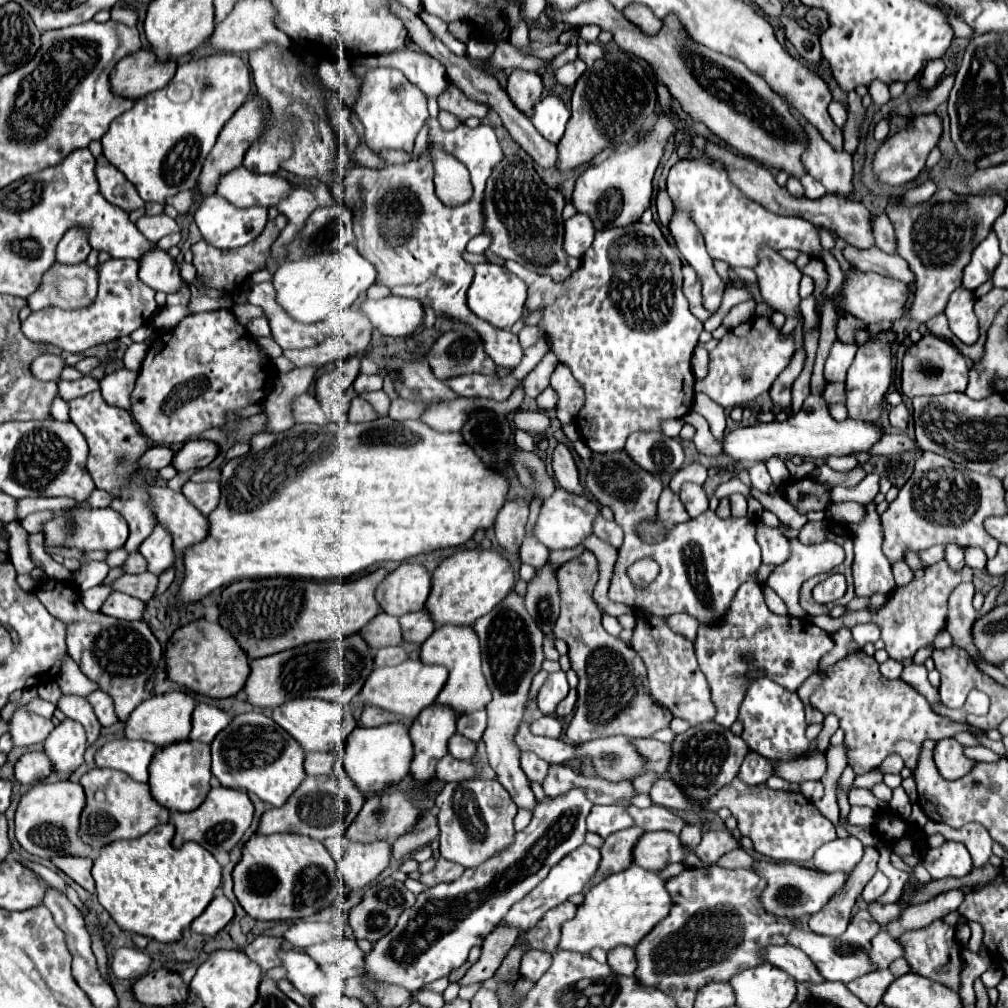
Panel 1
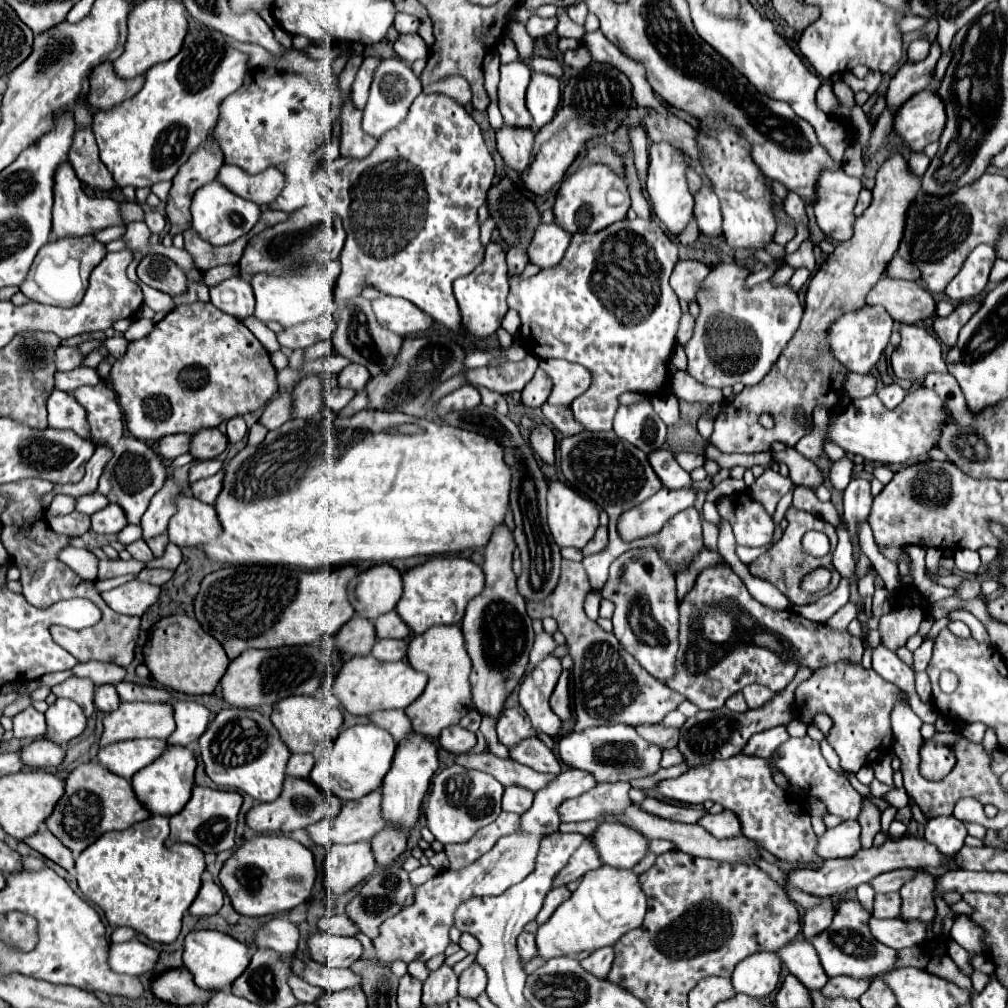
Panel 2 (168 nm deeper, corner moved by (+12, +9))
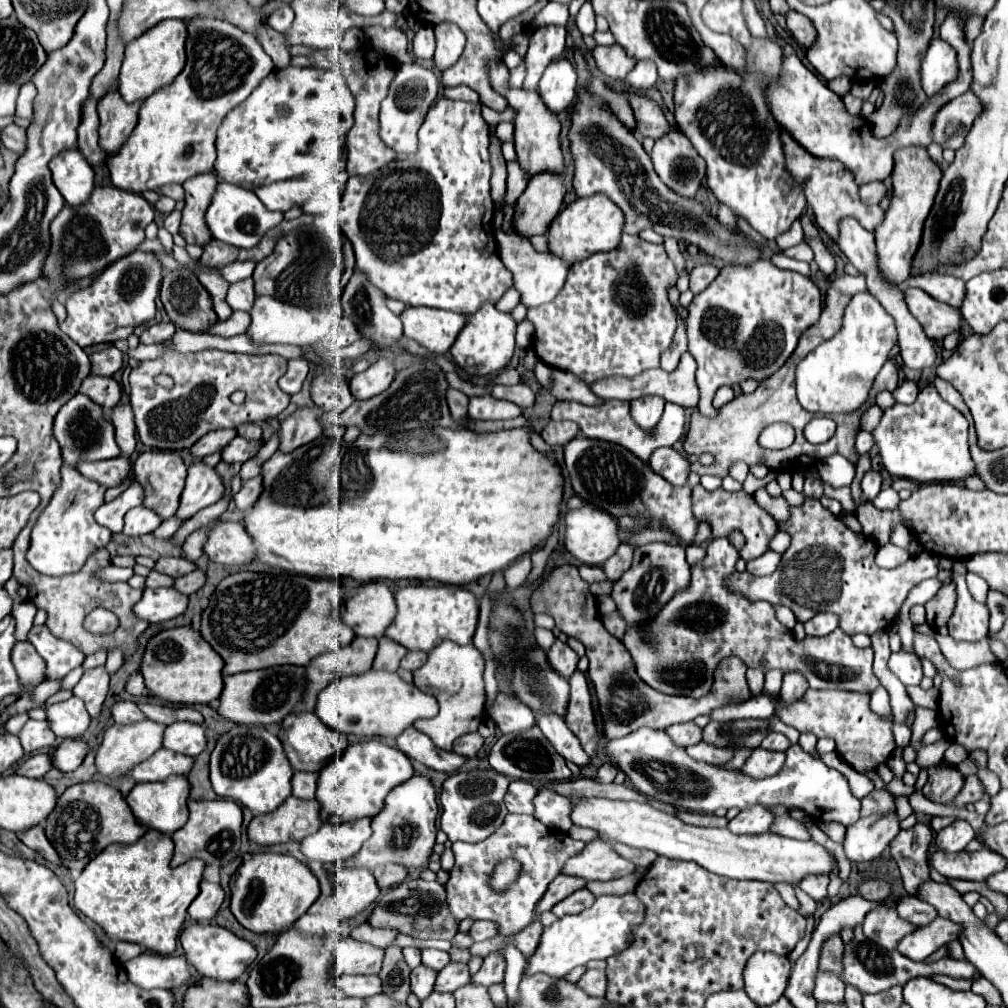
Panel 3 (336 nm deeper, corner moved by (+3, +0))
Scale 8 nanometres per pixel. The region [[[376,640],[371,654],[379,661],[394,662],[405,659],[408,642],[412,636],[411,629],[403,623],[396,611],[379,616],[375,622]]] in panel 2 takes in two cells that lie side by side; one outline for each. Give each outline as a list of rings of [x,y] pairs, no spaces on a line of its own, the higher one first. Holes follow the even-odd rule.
[[[392,610],[386,615],[379,616],[375,622],[375,633],[378,639],[406,640],[412,636],[411,629],[403,623],[396,611]]]
[[[378,639],[370,655],[384,662],[401,661],[407,656],[408,642],[409,639]]]

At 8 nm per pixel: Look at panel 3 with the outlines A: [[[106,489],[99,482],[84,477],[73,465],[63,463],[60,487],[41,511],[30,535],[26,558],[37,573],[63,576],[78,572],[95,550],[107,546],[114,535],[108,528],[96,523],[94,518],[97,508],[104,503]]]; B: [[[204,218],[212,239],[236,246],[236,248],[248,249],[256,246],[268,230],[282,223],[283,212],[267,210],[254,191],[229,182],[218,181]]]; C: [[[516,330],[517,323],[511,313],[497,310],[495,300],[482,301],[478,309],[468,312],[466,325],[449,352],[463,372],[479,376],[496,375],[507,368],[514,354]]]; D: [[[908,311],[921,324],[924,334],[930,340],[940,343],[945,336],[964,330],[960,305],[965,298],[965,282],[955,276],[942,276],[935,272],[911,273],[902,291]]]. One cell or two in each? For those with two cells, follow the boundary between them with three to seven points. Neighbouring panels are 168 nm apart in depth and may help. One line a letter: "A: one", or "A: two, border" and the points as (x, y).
A: one
B: one
C: one
D: two, border (905, 286), (923, 289), (934, 298), (958, 309)

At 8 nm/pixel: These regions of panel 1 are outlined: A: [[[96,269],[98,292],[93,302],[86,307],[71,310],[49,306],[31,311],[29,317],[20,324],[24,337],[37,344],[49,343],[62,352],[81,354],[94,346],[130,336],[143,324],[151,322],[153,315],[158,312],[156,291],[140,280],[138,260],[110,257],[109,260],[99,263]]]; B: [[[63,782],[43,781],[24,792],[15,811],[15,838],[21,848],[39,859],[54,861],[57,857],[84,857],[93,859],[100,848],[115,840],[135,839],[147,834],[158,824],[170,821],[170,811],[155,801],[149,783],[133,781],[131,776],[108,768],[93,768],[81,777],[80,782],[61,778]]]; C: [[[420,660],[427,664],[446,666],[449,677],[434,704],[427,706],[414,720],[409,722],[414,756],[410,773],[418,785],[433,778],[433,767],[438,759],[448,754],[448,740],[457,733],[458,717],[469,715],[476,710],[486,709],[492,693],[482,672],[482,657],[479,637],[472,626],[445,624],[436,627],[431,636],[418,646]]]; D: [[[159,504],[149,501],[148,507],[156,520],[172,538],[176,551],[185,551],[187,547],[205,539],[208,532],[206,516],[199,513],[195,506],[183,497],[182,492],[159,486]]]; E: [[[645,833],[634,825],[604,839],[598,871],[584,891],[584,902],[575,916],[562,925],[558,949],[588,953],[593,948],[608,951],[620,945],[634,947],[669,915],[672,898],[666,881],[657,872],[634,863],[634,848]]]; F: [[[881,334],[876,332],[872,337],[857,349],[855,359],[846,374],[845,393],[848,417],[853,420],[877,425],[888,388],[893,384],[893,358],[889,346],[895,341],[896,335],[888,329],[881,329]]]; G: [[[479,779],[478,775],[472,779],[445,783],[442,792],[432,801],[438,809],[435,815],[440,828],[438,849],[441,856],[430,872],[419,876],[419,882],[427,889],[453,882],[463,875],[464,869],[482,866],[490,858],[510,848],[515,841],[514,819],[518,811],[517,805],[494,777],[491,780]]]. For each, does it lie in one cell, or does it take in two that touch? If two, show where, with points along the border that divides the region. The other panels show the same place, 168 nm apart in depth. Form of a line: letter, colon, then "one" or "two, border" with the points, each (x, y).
A: one
B: two, border (80, 782), (85, 795), (85, 805), (79, 817), (80, 837), (95, 855)
C: two, border (435, 703), (447, 704), (457, 717)
D: one
E: two, border (633, 863), (625, 869), (611, 873), (601, 881), (589, 886)
F: one
G: two, border (440, 858), (443, 857), (453, 861), (463, 869)

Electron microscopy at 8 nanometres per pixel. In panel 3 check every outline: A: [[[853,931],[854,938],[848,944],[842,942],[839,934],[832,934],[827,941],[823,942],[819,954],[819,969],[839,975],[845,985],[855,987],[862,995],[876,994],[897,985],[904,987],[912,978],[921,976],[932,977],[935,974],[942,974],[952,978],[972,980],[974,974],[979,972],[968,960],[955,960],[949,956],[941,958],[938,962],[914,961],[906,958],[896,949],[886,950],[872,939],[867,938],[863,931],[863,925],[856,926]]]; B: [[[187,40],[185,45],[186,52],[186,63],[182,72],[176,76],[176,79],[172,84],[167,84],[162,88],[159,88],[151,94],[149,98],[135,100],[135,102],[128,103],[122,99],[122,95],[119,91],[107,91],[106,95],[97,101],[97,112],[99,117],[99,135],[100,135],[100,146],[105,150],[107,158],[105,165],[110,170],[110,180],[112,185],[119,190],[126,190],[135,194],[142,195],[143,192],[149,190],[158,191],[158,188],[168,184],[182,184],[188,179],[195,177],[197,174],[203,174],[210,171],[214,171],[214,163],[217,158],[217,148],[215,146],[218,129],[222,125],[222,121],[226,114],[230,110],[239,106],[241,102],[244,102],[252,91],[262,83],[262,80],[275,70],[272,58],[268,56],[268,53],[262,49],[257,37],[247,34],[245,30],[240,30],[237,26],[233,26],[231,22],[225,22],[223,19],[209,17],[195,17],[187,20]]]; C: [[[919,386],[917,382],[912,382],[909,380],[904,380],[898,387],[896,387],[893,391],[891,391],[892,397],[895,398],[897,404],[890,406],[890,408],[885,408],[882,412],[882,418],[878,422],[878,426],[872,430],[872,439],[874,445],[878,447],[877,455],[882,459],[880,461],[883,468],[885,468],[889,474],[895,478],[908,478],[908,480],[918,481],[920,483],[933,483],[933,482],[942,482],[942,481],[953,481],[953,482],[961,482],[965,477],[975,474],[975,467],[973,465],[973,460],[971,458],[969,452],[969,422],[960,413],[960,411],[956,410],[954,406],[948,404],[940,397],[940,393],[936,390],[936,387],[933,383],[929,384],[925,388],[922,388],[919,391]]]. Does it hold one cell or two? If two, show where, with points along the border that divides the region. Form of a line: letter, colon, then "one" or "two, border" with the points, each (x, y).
A: two, border (844, 944), (841, 958), (842, 968), (839, 975)
B: two, border (144, 99), (138, 110), (137, 119), (131, 132), (118, 149), (111, 151), (107, 155)
C: two, border (919, 391), (913, 402), (909, 404), (897, 403)

